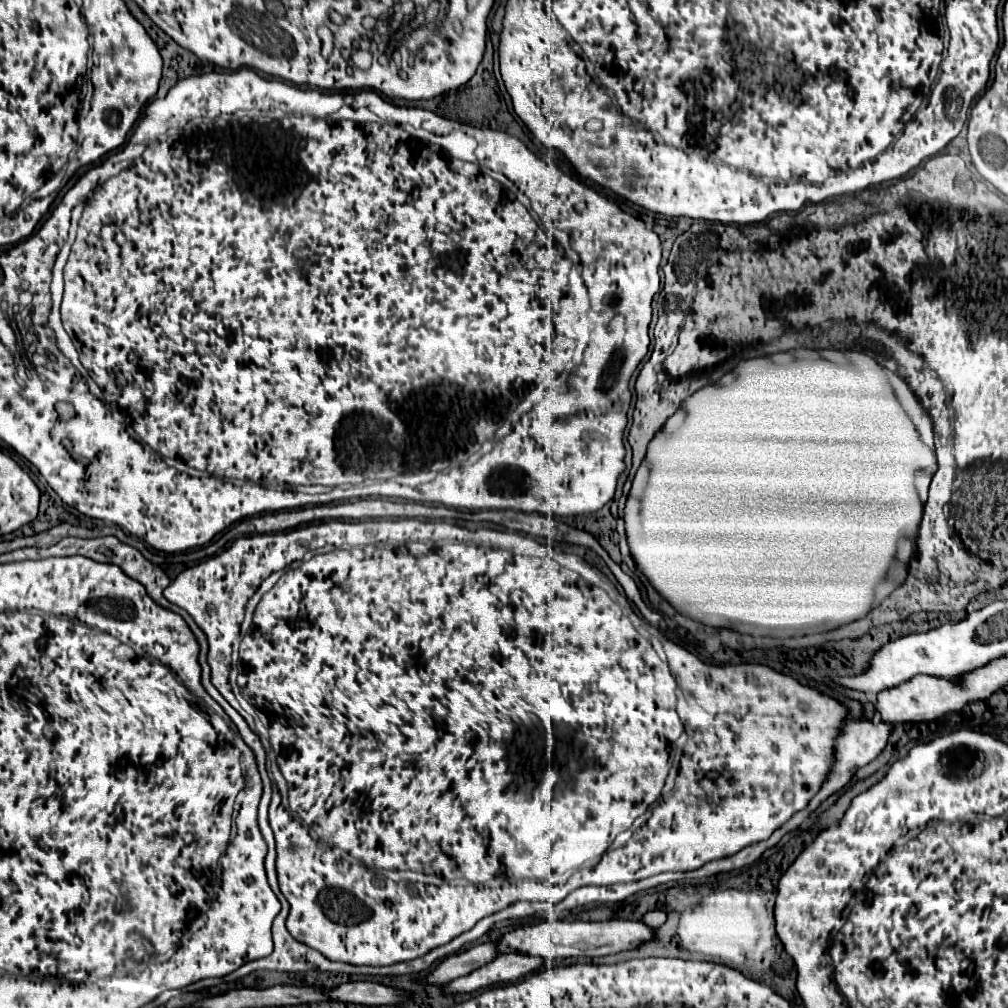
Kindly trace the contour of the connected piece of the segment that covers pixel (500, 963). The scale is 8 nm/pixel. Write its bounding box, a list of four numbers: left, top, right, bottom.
[444,953,544,995]

